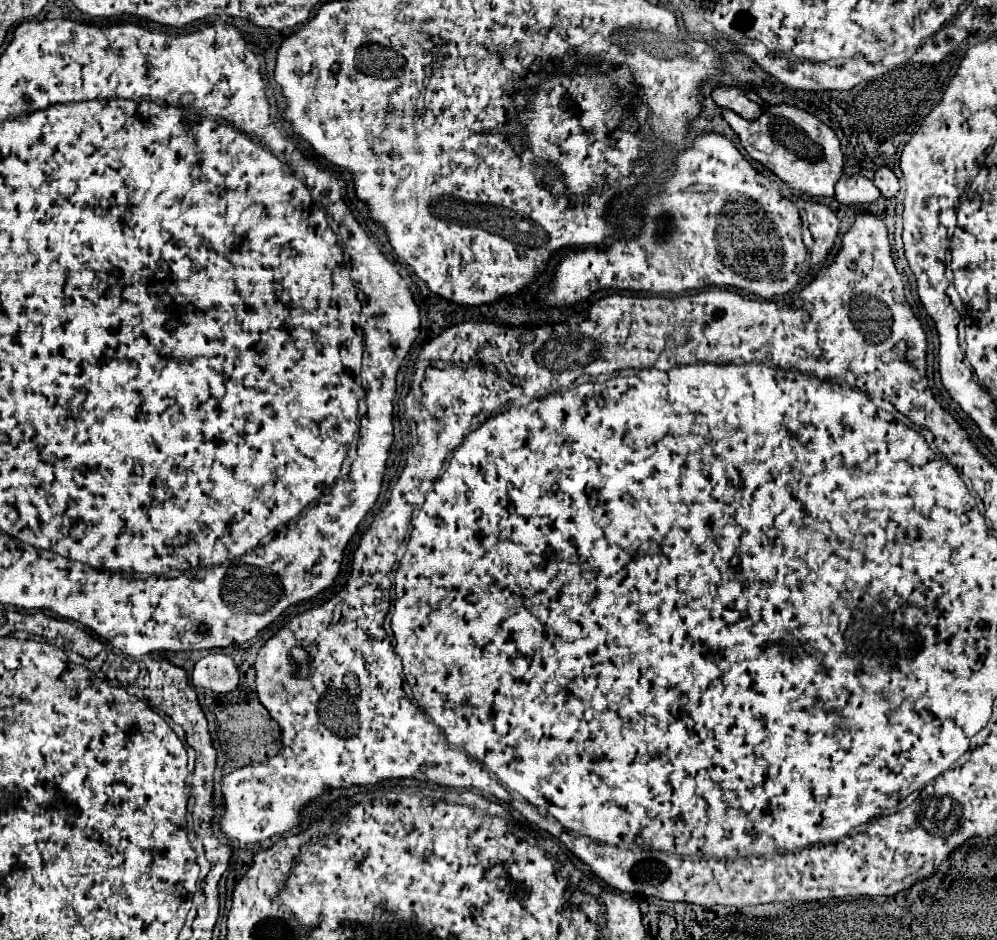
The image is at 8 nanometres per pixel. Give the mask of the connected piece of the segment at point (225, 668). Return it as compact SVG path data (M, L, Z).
M208 654L196 662L192 672L192 684L208 688L218 694L228 694L238 686L238 670L230 656Z

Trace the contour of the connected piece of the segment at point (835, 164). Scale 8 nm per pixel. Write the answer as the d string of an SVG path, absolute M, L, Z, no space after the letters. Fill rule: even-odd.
M770 106L770 110L764 112L754 122L748 122L738 114L732 114L732 110L722 110L722 116L730 124L730 128L738 134L746 152L754 160L764 164L768 170L772 170L788 188L808 196L822 196L822 198L834 196L834 184L840 180L844 172L844 156L832 128L822 124L816 116L792 106ZM756 134L766 134L774 142L772 154L764 154L752 144L752 136Z

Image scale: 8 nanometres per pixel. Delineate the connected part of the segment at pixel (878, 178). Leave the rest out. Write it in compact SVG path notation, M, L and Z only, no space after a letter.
M880 168L876 174L874 174L874 186L882 192L884 198L892 198L896 196L900 184L898 184L898 178L894 176L894 172L890 168Z

